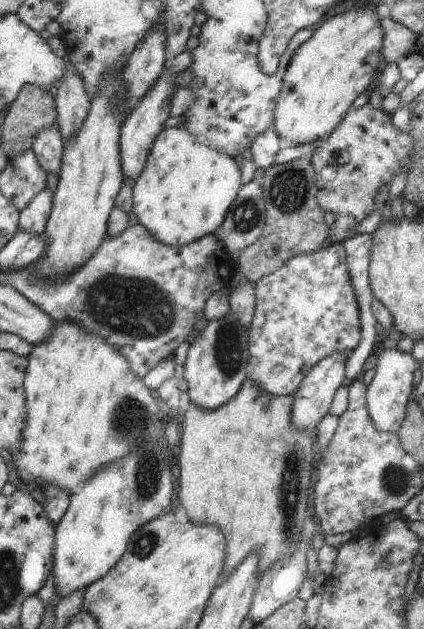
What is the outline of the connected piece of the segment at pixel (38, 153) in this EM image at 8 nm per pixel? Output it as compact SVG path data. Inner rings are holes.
M56 124L36 135L32 149L38 166L47 176L56 175L59 178L63 147L62 137Z

